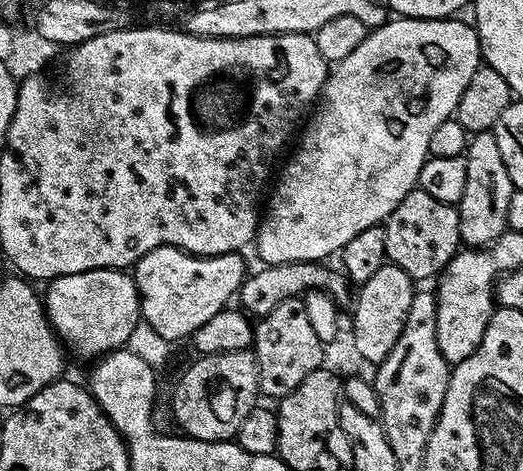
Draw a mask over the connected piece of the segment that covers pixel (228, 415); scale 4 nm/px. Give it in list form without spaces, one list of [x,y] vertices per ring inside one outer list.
[[[251,349],[238,352],[206,354],[195,359],[197,362],[176,382],[176,391],[172,394],[172,414],[189,438],[203,442],[218,442],[235,435],[237,428],[246,420],[252,407],[257,405],[260,394],[260,370],[256,366],[256,356]]]

